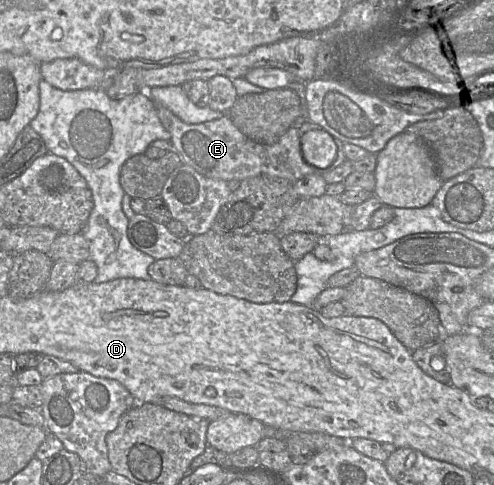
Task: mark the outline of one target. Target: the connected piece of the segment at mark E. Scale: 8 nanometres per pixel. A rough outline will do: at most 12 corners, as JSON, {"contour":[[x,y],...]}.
{"contour":[[155,102],[173,149],[205,177],[324,175],[304,160],[298,125],[275,143],[229,116],[187,124]]}

